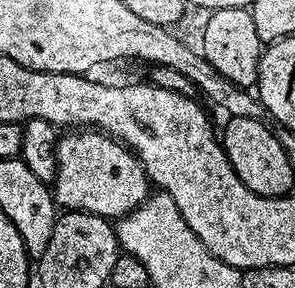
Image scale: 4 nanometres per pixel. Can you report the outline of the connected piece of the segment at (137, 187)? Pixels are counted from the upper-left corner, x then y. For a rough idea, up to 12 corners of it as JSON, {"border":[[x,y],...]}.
{"border":[[110,135],[60,138],[60,208],[115,221],[149,198],[139,158]]}

